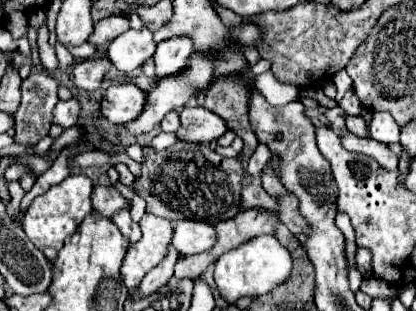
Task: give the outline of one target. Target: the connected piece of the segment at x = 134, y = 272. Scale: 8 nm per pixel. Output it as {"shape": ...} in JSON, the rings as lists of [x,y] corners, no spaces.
{"shape":[[[145,214],[139,226],[143,236],[137,244],[133,244],[127,250],[121,266],[123,284],[129,290],[135,290],[141,284],[143,276],[159,262],[163,262],[163,256],[167,256],[167,248],[171,244],[171,232],[173,232],[173,224],[169,220],[153,214]]]}

